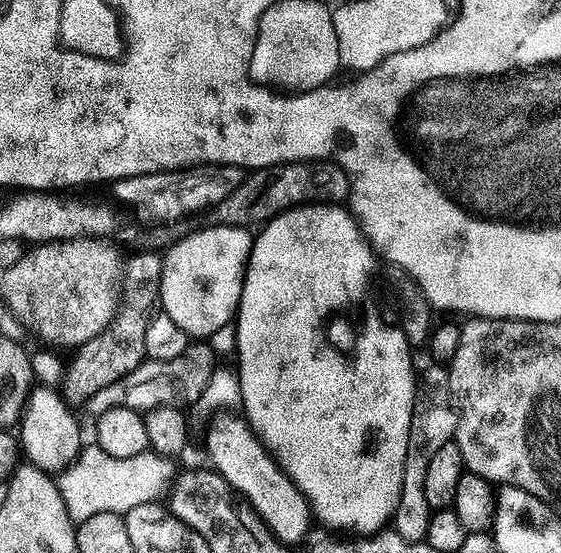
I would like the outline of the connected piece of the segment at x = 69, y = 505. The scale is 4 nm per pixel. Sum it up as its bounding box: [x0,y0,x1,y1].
[57,444,175,524]

